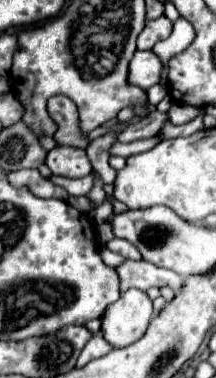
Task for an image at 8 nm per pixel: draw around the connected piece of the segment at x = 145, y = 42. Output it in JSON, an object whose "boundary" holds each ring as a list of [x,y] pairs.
{"boundary":[[[160,16],[156,20],[148,20],[144,30],[138,36],[138,50],[150,50],[156,42],[168,38],[172,32],[172,22],[166,16]]]}

